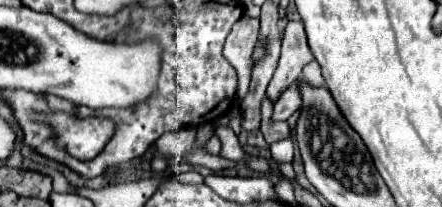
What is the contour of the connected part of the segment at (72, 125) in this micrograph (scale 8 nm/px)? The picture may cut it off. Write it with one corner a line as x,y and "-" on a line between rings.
59,112
43,118
55,128
59,146
67,148
67,152
73,152
73,156
79,160
95,158
113,132
111,120
105,118
77,118

